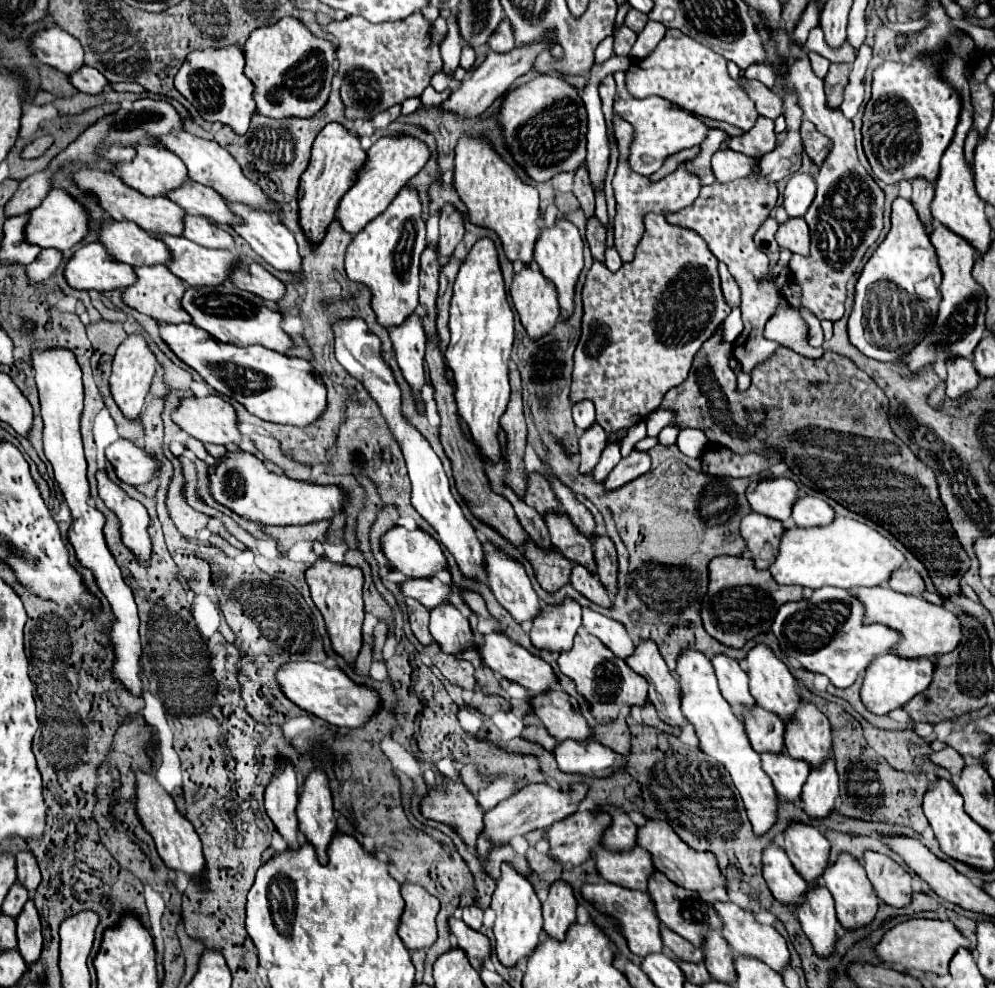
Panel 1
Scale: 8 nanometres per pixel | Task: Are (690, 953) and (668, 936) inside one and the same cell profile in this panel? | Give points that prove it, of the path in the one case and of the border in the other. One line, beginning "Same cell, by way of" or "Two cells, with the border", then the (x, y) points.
Same cell, by way of (678, 948)

